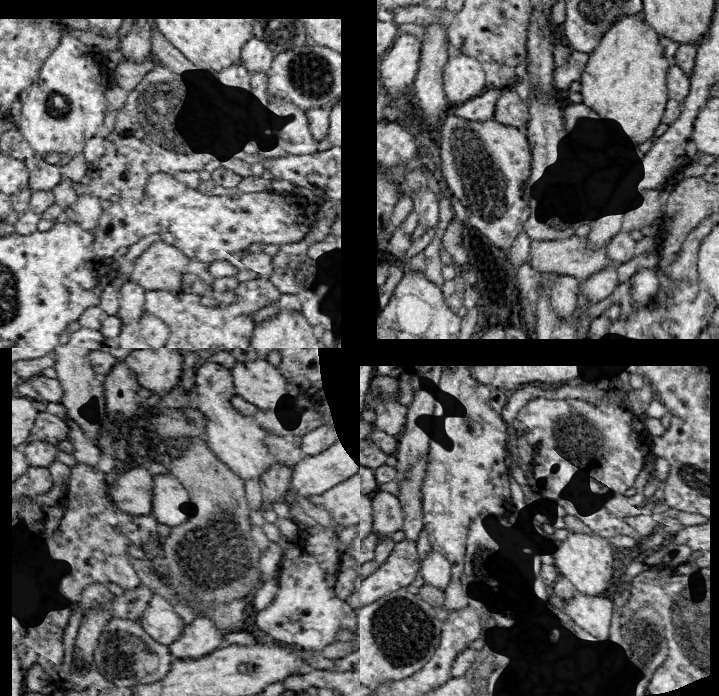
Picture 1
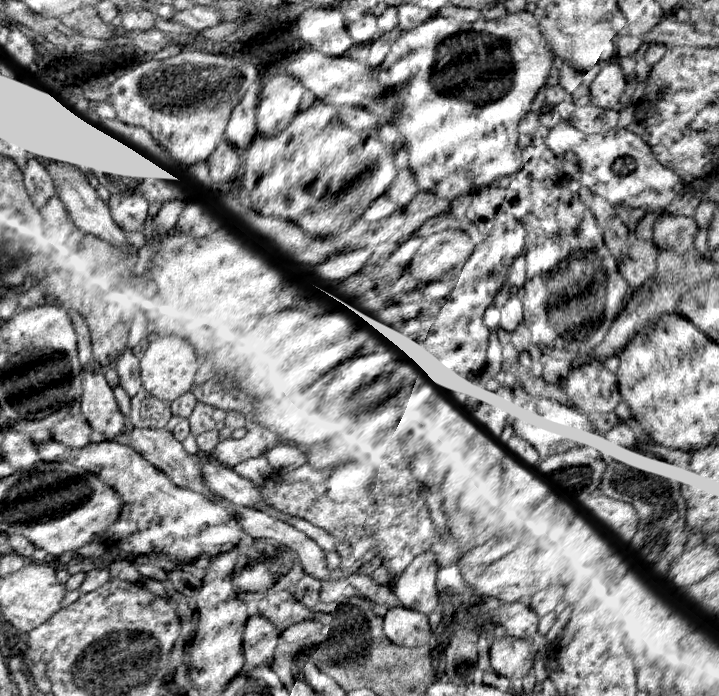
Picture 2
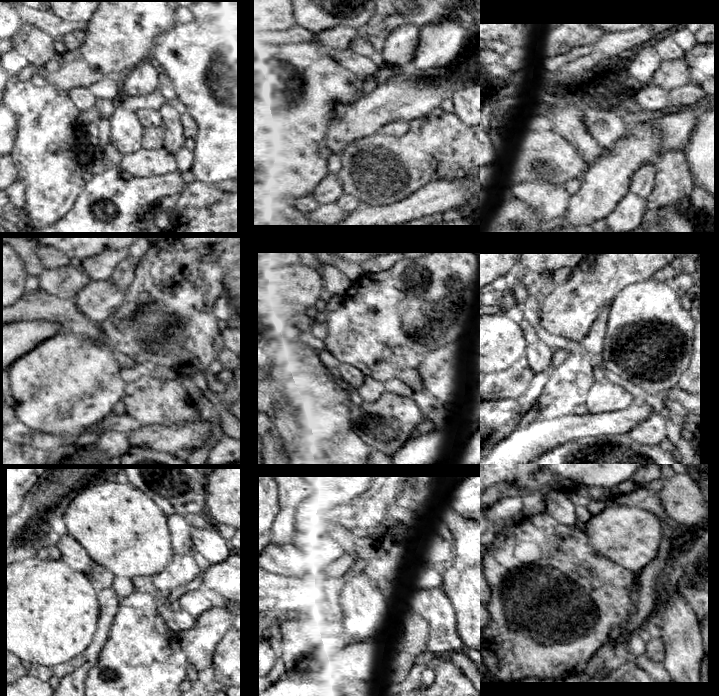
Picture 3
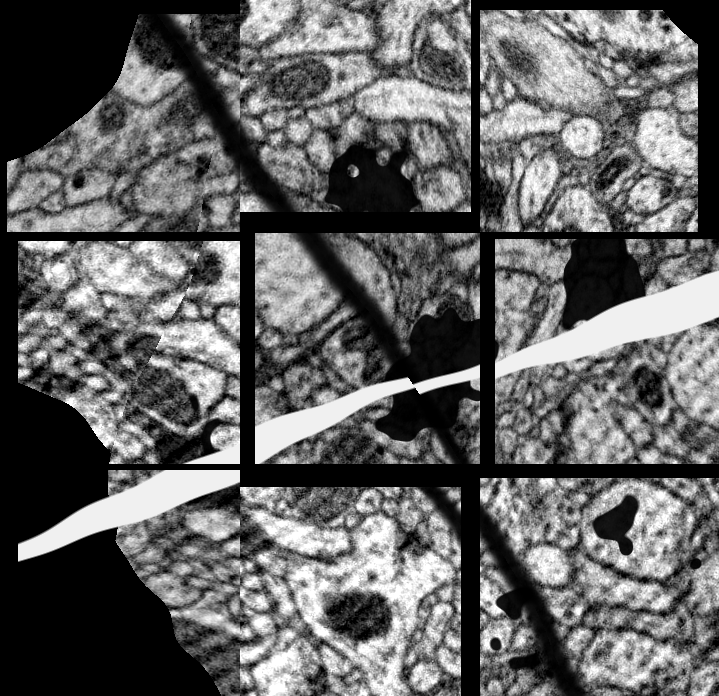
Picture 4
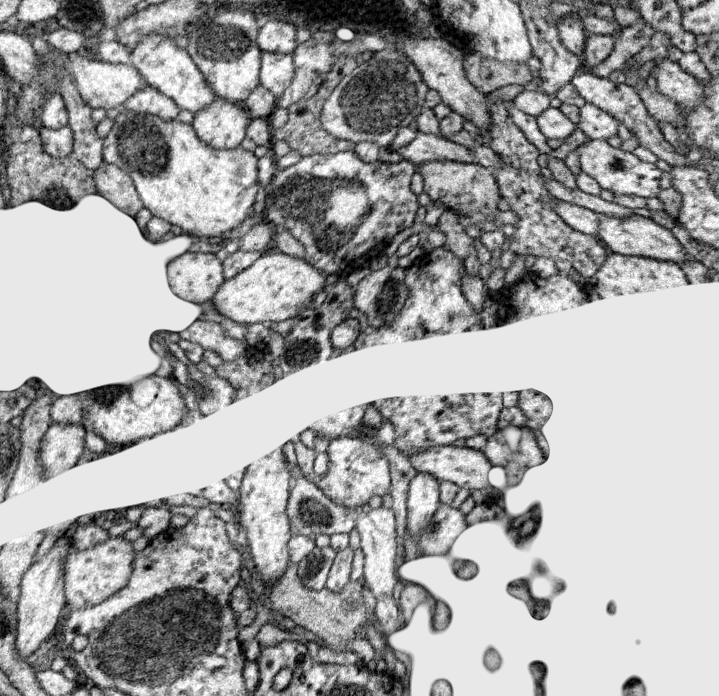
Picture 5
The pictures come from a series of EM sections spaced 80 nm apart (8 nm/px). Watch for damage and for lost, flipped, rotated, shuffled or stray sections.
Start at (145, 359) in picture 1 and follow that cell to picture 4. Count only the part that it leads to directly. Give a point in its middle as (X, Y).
(648, 195)

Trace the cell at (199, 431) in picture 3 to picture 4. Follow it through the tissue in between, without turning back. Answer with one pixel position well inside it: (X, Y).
(633, 421)

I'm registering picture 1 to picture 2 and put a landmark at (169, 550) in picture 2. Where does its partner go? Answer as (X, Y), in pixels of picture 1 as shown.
(496, 445)

